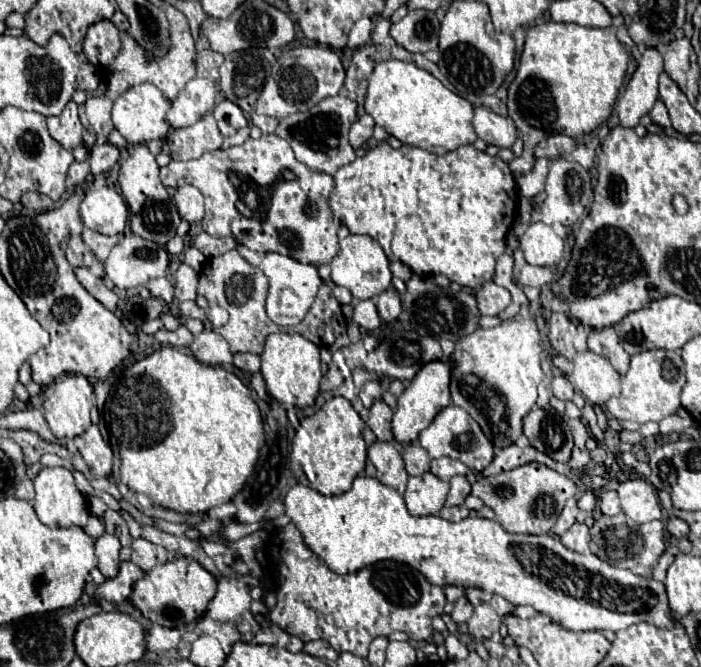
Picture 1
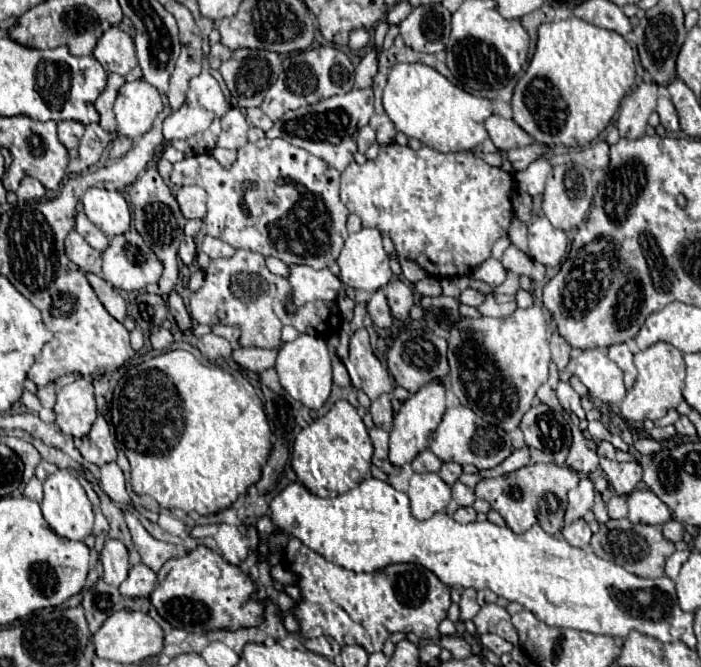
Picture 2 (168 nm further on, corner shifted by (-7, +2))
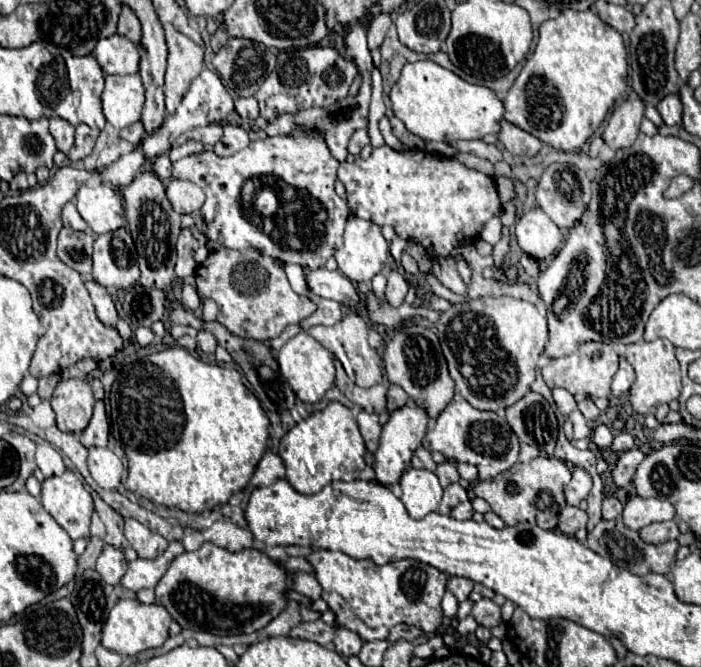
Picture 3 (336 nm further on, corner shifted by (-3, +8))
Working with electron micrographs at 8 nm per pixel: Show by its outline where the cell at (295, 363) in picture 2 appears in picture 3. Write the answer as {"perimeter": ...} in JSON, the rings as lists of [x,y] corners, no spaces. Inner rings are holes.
{"perimeter":[[[297,334],[295,338],[291,338],[277,354],[277,362],[281,368],[281,374],[287,378],[287,382],[291,384],[293,392],[297,394],[299,400],[315,404],[323,398],[323,394],[333,386],[335,382],[335,364],[331,354],[309,334]]]}

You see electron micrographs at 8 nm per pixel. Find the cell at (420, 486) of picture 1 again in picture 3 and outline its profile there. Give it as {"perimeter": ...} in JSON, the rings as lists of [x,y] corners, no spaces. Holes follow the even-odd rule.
{"perimeter":[[[411,468],[401,476],[399,484],[403,490],[401,502],[405,504],[411,518],[421,520],[439,508],[443,488],[433,472]]]}

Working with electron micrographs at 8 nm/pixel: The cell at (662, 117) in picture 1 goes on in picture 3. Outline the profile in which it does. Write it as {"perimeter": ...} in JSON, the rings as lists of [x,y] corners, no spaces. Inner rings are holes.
{"perimeter":[[[671,94],[667,98],[663,98],[657,104],[659,114],[663,116],[663,122],[667,126],[679,126],[681,124],[681,116],[683,116],[683,104],[679,100],[679,94]]]}

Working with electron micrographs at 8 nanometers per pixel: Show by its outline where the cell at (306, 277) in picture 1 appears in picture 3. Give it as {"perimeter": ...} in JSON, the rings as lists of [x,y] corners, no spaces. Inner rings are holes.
{"perimeter":[[[307,268],[307,284],[321,298],[335,300],[349,308],[357,308],[361,304],[361,296],[357,288],[339,270],[331,272],[327,268],[317,268],[317,270]]]}

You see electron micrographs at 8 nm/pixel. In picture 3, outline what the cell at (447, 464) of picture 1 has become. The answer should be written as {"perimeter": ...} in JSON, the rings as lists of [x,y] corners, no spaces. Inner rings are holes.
{"perimeter":[[[443,462],[443,464],[437,466],[435,476],[439,478],[439,484],[441,484],[443,488],[447,488],[447,486],[453,484],[453,482],[459,482],[459,472],[457,472],[457,468],[455,468],[453,464],[447,464],[447,462]]]}

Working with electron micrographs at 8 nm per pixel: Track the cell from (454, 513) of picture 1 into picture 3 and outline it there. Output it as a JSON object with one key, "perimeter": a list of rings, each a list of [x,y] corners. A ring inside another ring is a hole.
{"perimeter":[[[467,500],[467,502],[461,502],[459,506],[455,506],[453,512],[451,512],[451,516],[453,516],[455,520],[469,520],[469,518],[473,516],[473,506],[471,506],[471,502]]]}

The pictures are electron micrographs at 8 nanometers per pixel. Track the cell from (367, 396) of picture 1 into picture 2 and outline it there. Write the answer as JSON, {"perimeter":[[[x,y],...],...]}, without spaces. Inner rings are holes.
{"perimeter":[[[359,328],[351,336],[349,346],[349,360],[355,364],[359,376],[361,376],[361,390],[371,398],[379,398],[385,392],[393,390],[391,376],[383,368],[383,364],[377,360],[377,356],[371,352],[369,346],[369,334],[365,328]]]}

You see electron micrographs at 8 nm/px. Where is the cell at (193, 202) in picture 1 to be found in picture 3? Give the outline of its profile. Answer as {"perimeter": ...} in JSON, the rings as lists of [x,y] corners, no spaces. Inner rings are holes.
{"perimeter":[[[171,180],[167,186],[167,198],[179,214],[193,214],[205,202],[203,190],[189,180]]]}

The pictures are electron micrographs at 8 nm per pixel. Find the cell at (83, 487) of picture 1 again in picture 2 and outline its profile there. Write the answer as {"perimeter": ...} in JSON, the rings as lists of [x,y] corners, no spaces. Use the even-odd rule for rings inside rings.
{"perimeter":[[[125,510],[123,514],[125,514],[125,522],[127,522],[129,530],[131,530],[133,544],[135,544],[135,548],[137,548],[137,552],[139,552],[143,564],[147,564],[151,570],[157,572],[169,558],[175,558],[175,556],[177,556],[177,548],[175,548],[173,544],[169,544],[169,542],[155,540],[155,538],[143,528],[143,524],[139,522],[139,518],[137,518],[133,512]]]}

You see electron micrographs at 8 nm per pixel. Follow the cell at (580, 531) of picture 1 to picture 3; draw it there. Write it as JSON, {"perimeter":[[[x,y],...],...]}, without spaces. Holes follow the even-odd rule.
{"perimeter":[[[567,506],[561,510],[559,514],[559,530],[563,534],[569,534],[573,536],[579,528],[583,528],[587,524],[587,514],[585,510],[581,508],[575,508],[575,506]]]}

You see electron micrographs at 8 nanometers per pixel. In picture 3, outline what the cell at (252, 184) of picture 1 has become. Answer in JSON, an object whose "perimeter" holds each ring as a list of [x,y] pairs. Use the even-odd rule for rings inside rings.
{"perimeter":[[[273,136],[255,140],[241,152],[221,158],[215,152],[191,154],[173,162],[173,178],[189,180],[203,188],[205,204],[201,216],[205,222],[205,236],[225,248],[245,250],[257,248],[285,264],[299,264],[303,268],[321,268],[343,244],[343,228],[349,216],[349,206],[335,192],[339,162],[331,156],[327,144],[319,138],[305,136]]]}

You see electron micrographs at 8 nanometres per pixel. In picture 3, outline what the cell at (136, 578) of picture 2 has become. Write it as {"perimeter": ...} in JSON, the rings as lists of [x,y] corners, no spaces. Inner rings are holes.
{"perimeter":[[[171,542],[167,546],[167,550],[163,552],[163,556],[157,556],[155,560],[147,560],[147,558],[137,558],[133,562],[129,562],[129,570],[127,574],[121,578],[121,586],[137,592],[141,588],[155,588],[157,582],[163,578],[163,574],[167,572],[171,560],[175,556],[181,555],[183,546],[179,542]]]}

